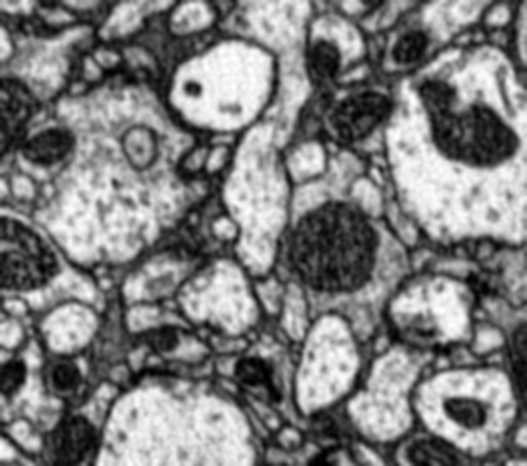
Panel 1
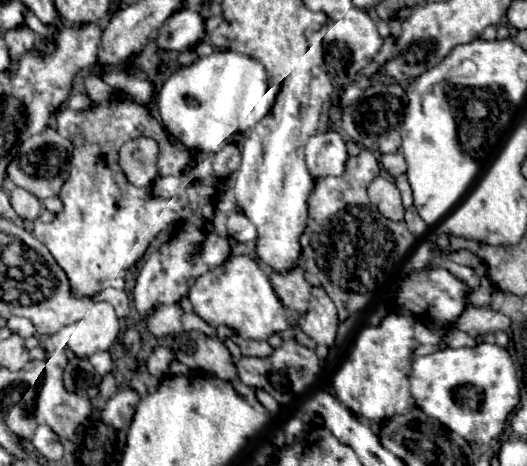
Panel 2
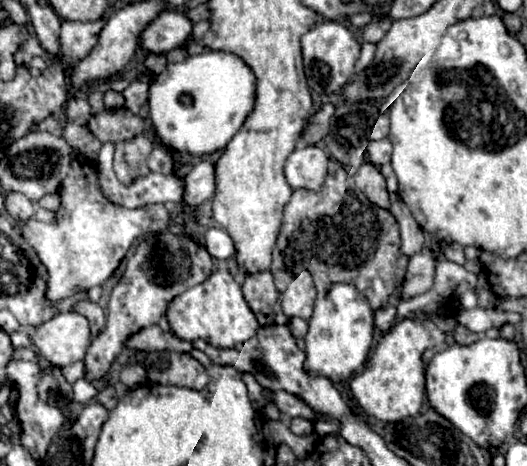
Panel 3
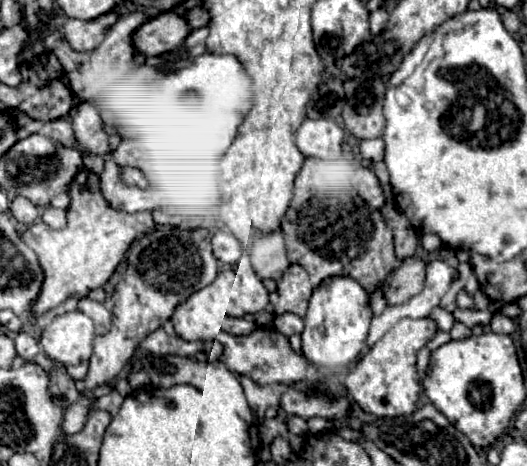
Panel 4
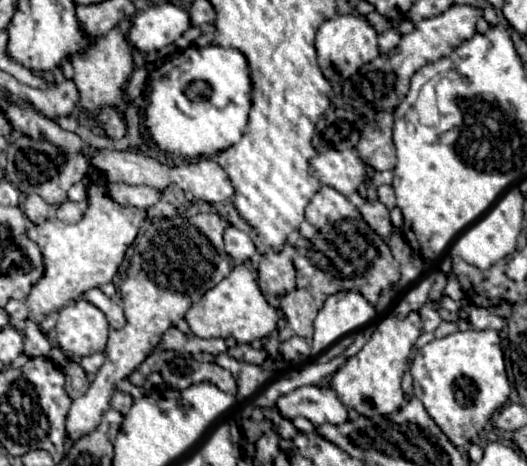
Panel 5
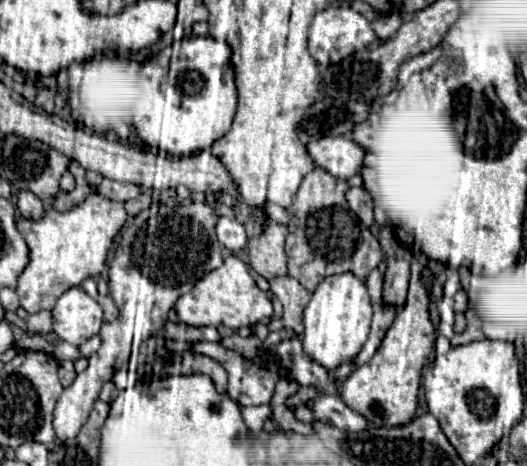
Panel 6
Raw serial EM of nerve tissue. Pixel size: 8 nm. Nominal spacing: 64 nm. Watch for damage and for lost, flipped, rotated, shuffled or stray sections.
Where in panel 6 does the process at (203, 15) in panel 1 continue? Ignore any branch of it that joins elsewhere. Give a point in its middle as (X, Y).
(41, 27)

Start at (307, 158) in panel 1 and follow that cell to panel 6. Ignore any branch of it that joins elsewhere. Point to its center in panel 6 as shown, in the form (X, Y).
(341, 156)

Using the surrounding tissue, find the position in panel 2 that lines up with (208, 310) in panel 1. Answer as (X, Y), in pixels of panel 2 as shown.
(225, 309)

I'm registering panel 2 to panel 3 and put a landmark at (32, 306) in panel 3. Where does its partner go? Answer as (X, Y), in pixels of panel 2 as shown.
(46, 312)

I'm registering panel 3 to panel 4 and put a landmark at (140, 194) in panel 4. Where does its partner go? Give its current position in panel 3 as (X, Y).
(136, 193)

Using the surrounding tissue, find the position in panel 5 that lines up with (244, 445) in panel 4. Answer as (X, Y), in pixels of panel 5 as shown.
(228, 445)

